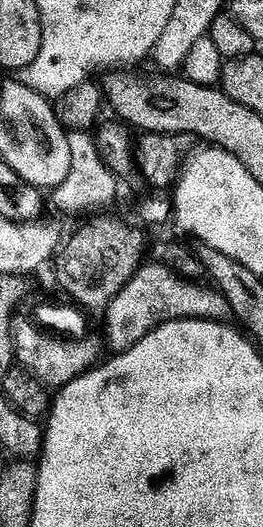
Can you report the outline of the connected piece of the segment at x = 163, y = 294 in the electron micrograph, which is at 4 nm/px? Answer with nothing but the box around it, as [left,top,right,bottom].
[105,262,228,352]

